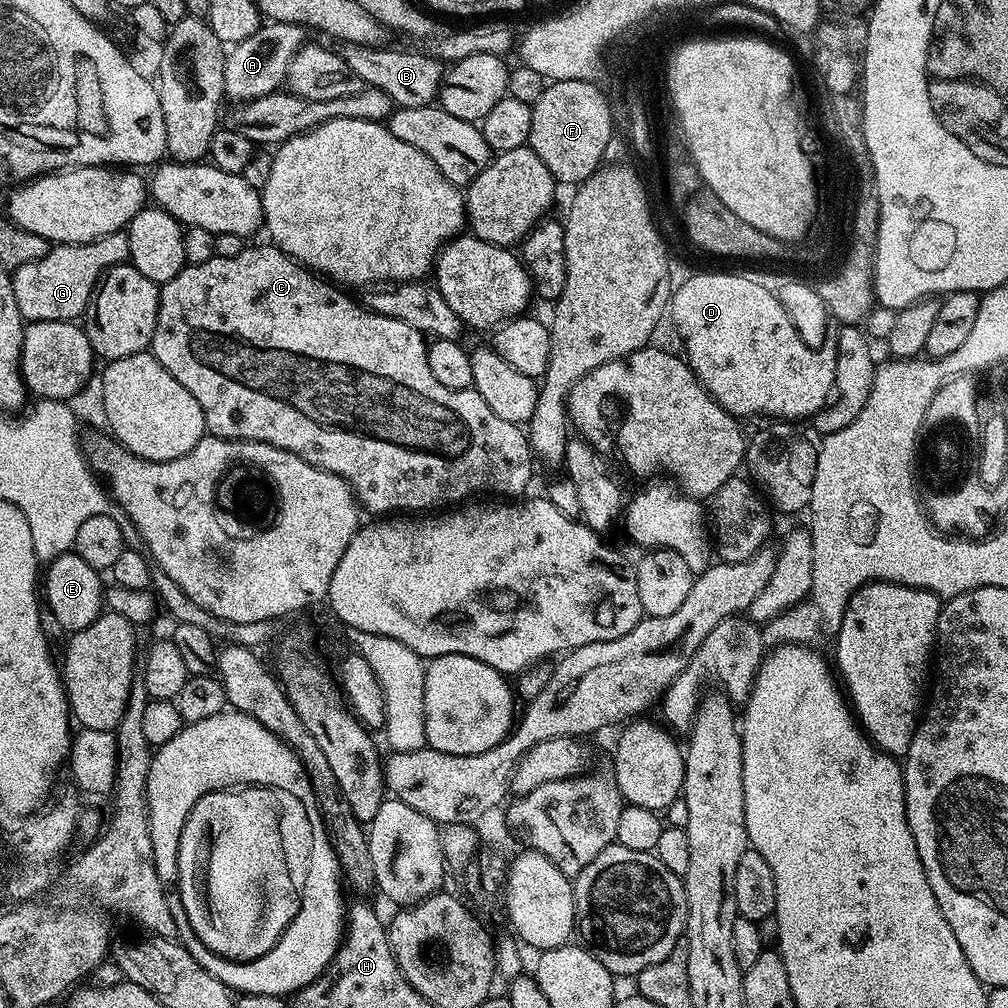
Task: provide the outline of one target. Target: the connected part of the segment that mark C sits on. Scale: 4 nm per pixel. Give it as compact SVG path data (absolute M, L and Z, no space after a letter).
M263 243L257 248L245 246L242 254L234 254L234 258L216 255L210 258L210 262L188 264L174 278L170 278L170 282L163 284L160 290L158 322L154 326L150 355L174 379L182 382L190 394L194 394L194 402L202 406L204 427L211 435L227 440L266 442L282 450L290 450L290 454L298 454L298 458L342 477L356 493L357 501L367 511L369 508L376 512L372 514L416 514L421 510L436 510L439 504L452 506L467 501L464 499L475 492L497 492L500 498L520 498L527 493L524 491L532 480L534 457L528 444L527 431L521 425L506 422L506 418L498 418L498 414L486 406L482 394L478 394L475 388L450 390L450 386L442 386L442 382L436 381L428 361L428 344L418 329L411 328L397 318L381 316L363 303L355 304L344 293L347 291L341 290L335 283L321 278L303 264L296 263L275 244Z

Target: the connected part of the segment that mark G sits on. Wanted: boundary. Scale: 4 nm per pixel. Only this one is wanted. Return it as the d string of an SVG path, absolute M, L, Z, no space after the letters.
M121 230L114 234L106 234L89 244L57 244L49 247L46 258L38 258L38 262L26 262L26 266L18 266L11 273L12 285L14 286L14 302L18 302L18 310L25 321L34 320L70 320L79 321L100 281L104 271L111 264L123 264L128 260L130 242L127 231Z

